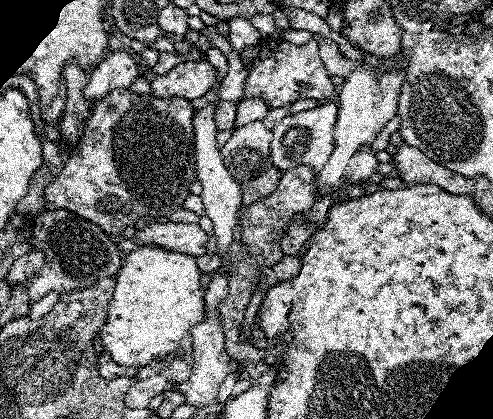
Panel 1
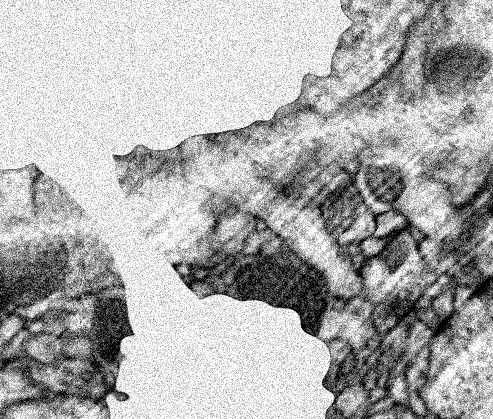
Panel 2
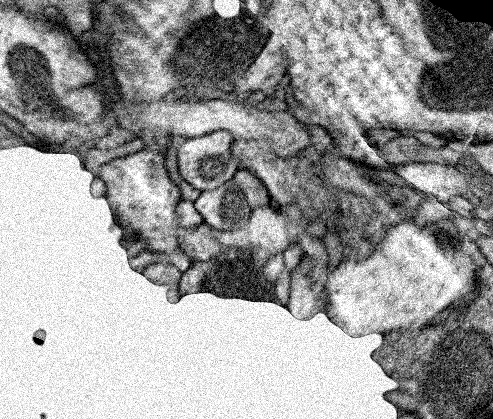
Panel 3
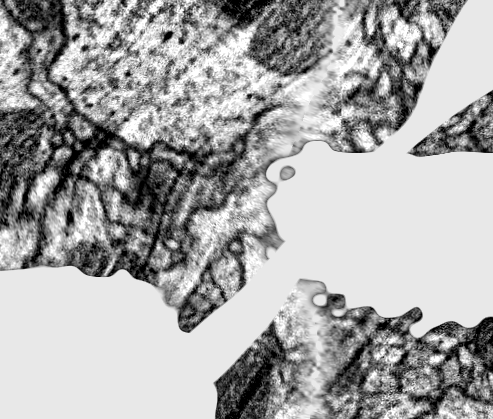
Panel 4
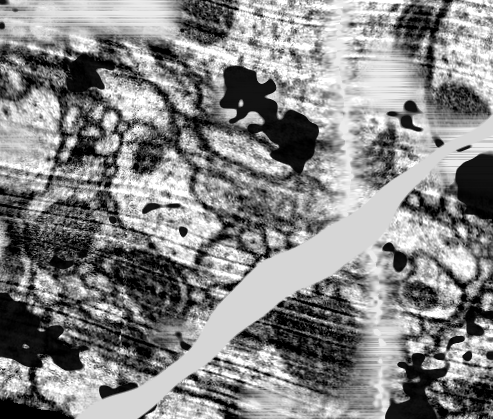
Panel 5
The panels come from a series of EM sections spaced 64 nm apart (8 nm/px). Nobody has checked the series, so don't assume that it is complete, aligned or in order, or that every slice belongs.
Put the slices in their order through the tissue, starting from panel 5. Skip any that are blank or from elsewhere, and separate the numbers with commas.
5, 3, 1, 2, 4

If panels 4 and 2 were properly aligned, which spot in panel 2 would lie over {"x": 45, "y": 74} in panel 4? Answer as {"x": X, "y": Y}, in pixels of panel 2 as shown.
{"x": 434, "y": 9}

